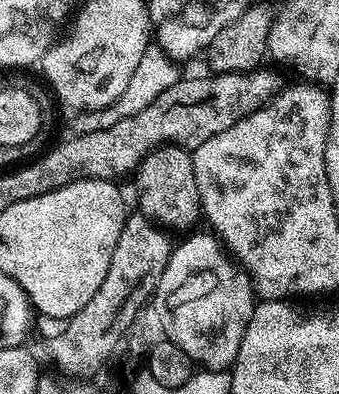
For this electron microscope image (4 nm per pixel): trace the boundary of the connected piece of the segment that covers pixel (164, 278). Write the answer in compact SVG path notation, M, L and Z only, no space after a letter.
M210 232L198 233L183 237L186 239L171 249L168 264L158 281L158 289L152 295L152 306L158 309L158 322L169 342L188 352L188 356L201 369L225 371L233 367L240 352L240 340L244 340L248 320L256 305L256 291L249 277L235 265L217 237Z

